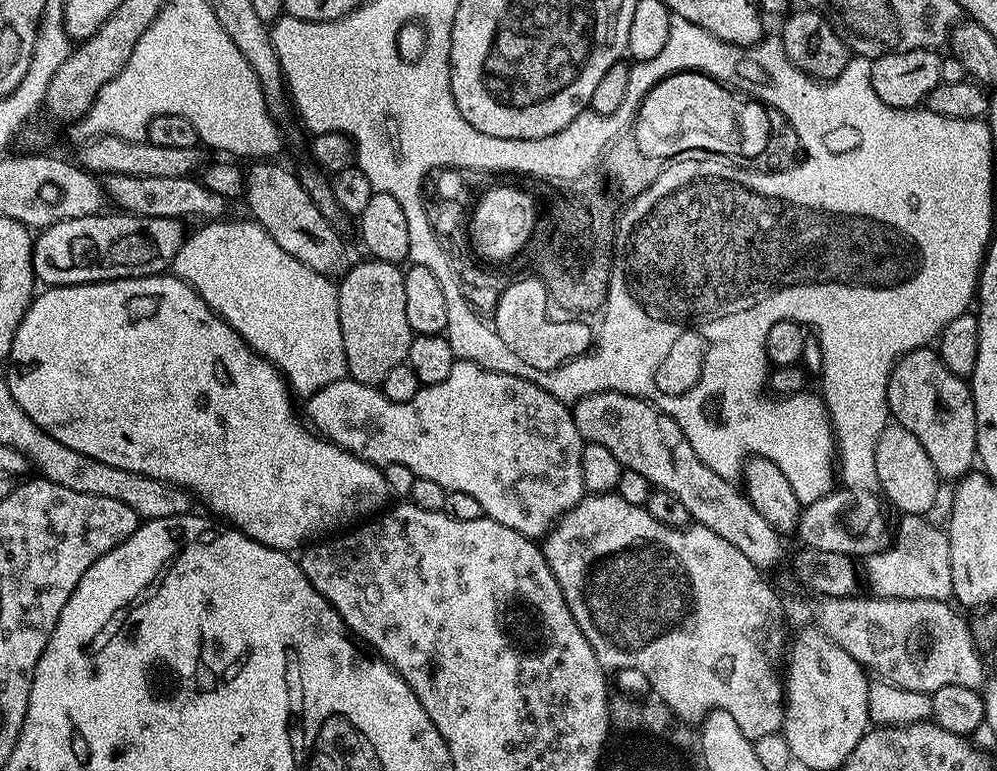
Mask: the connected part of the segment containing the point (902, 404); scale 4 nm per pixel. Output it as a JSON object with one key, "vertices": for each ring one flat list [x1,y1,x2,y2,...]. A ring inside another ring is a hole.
{"vertices":[[928,346,913,348,897,359,888,373,888,410,895,423,910,430,910,434,922,442,922,450,930,454,930,462,934,462,941,477,958,478,973,467,977,454,976,407,972,401,972,389,941,362,939,351]]}

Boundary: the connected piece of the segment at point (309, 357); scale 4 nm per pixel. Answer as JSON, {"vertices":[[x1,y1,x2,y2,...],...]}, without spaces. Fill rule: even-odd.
{"vertices":[[245,218,245,220,220,220,217,224,208,224,205,228,198,229,193,236,192,233,185,235,184,244,178,250,176,257,172,259,170,268,180,279,187,280,195,288,196,292,203,297,204,301,211,305,228,324,232,325,261,356,271,360,284,373,289,385,297,393,300,391,304,392,303,394,311,394,348,376,346,350,342,346,342,322,338,318,337,285,329,277,318,274,314,270,310,270,310,266,298,262,298,258,286,254,286,250,282,250,282,246,278,246,278,242,274,242,274,238,270,238,270,234,255,220,251,218]]}

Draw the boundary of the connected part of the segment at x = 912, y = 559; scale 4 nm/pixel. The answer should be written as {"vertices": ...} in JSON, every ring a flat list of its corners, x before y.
{"vertices":[[920,518,905,530,898,544,871,557,870,574,875,591,881,596,930,598,947,601,952,596,952,559,948,545,948,533,943,527,935,528]]}

